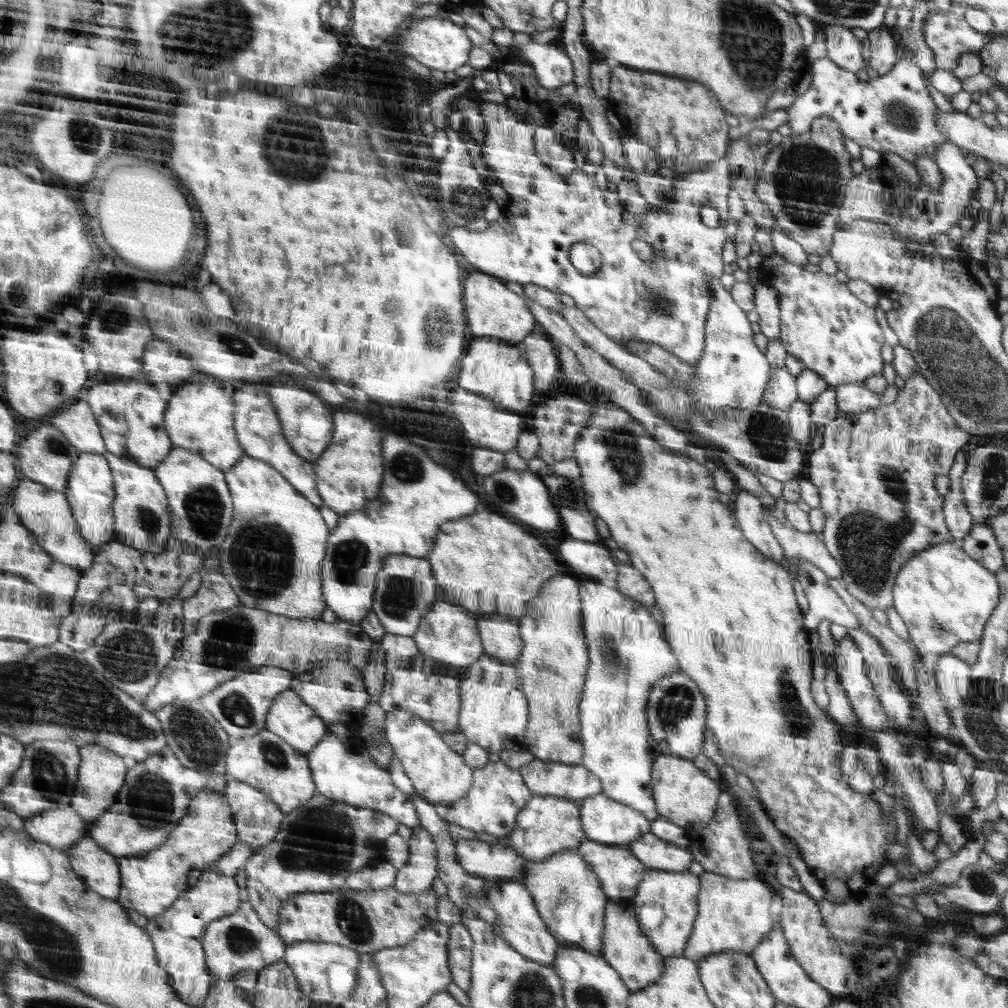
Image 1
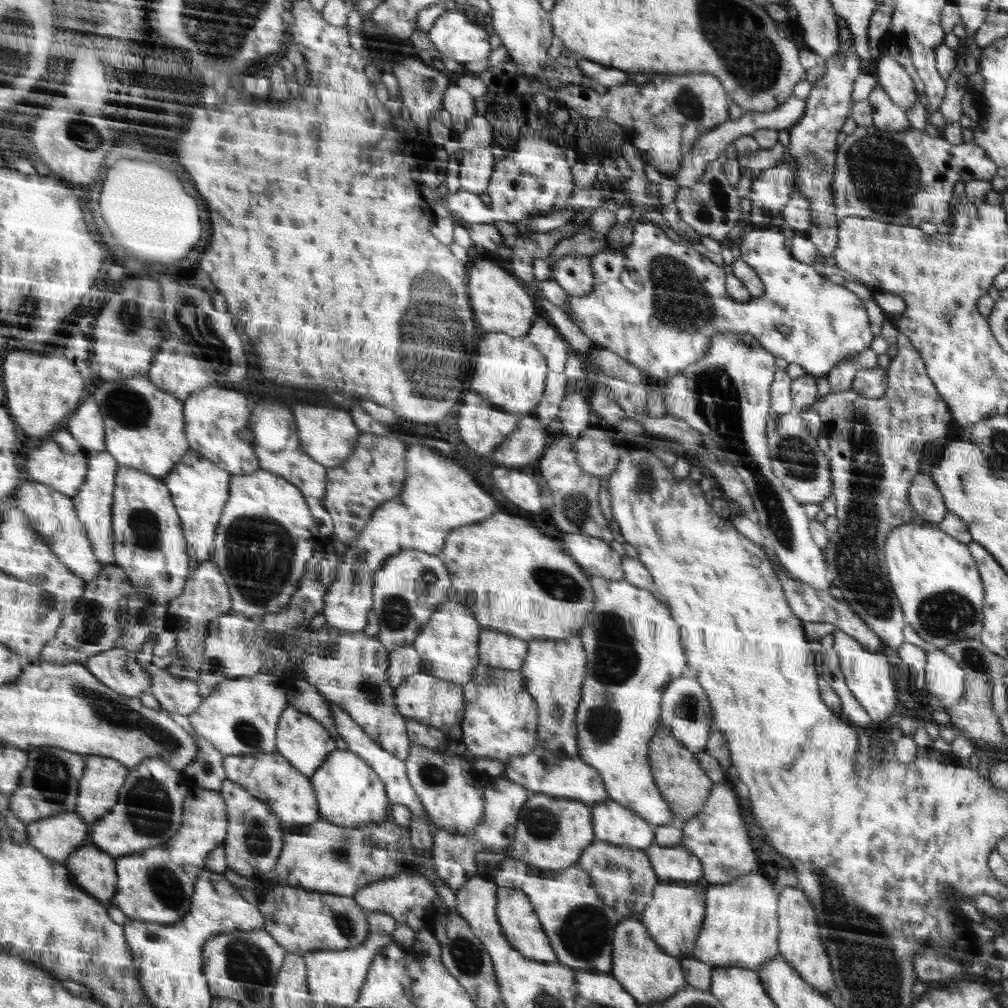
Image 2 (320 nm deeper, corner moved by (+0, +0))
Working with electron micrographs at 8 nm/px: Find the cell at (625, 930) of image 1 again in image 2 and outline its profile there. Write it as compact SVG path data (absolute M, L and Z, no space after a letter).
M636 917L622 918L615 927L614 961L616 972L611 976L636 1000L638 1006L664 1003L670 997L686 989L681 959L665 953L646 930L642 920Z

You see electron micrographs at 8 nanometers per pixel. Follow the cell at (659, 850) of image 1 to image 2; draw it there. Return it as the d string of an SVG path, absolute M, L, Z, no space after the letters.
M655 842L643 849L660 882L694 883L703 877L703 863L686 847L663 847Z

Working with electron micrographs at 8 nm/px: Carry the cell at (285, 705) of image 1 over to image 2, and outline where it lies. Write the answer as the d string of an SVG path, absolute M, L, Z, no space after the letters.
M288 705L283 711L282 718L279 720L278 739L276 742L277 751L287 757L306 777L311 778L317 769L325 762L325 759L332 751L337 748L334 746L332 735L315 719L302 713L299 709Z

